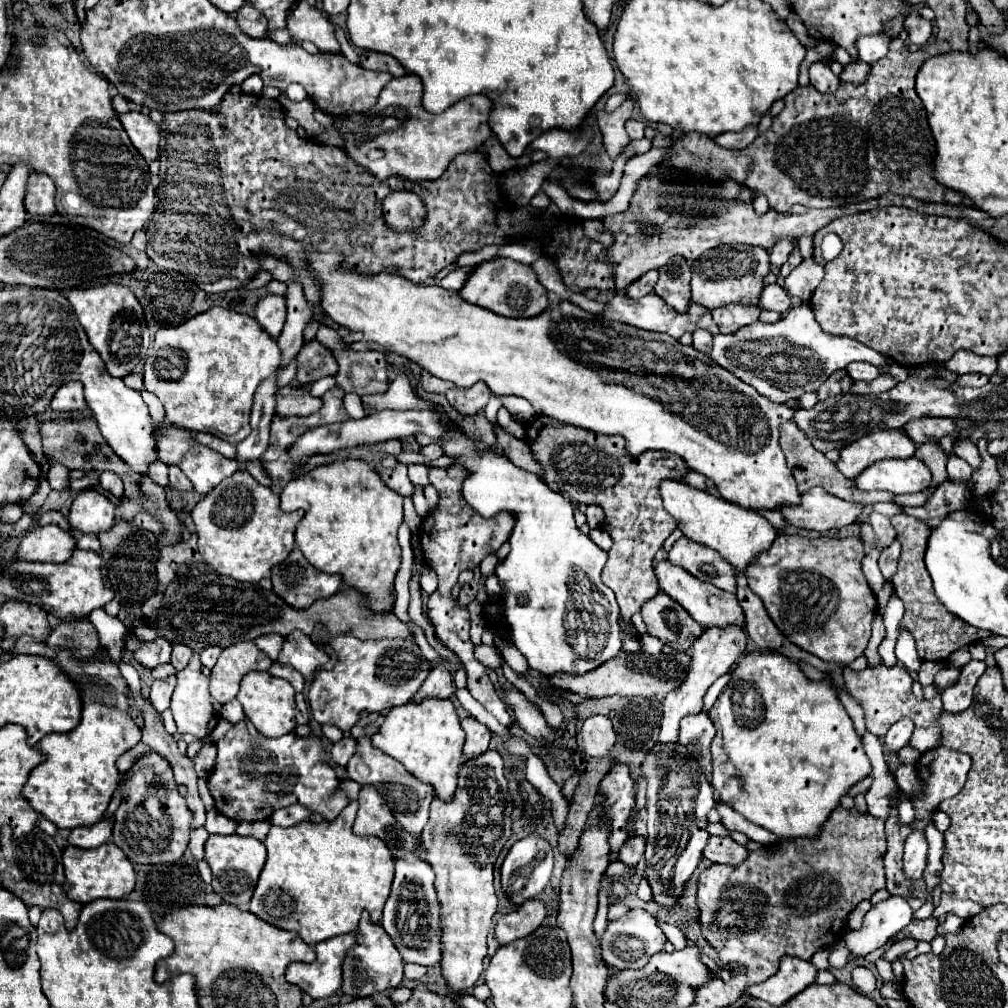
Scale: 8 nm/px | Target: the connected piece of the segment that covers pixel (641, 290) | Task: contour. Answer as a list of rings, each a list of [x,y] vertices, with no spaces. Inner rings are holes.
[[[657,269],[655,271],[649,271],[649,273],[643,273],[637,281],[633,281],[627,289],[625,289],[625,295],[629,295],[631,299],[639,299],[639,297],[645,297],[653,291],[653,285],[657,283]]]

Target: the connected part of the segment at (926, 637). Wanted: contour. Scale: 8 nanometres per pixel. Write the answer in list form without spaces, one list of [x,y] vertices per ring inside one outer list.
[[[895,515],[891,517],[891,523],[897,531],[897,537],[903,545],[901,557],[899,557],[899,569],[893,575],[891,583],[895,587],[895,595],[905,605],[905,615],[901,621],[901,629],[907,629],[917,645],[917,655],[921,661],[945,661],[953,651],[971,645],[973,641],[985,639],[991,633],[985,633],[981,629],[973,629],[971,625],[965,625],[965,621],[959,621],[959,617],[951,617],[951,613],[945,613],[945,607],[937,601],[931,577],[925,569],[923,557],[925,557],[925,541],[929,537],[929,527],[909,515]]]

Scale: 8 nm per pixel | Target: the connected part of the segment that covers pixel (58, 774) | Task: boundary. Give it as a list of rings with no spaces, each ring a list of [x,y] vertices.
[[[21,637],[15,643],[15,653],[43,655],[55,659],[59,667],[77,681],[81,687],[83,715],[81,723],[63,735],[47,735],[39,749],[45,755],[45,761],[31,771],[29,781],[23,787],[23,797],[31,807],[55,823],[59,829],[75,829],[81,825],[95,825],[103,819],[103,813],[111,801],[113,791],[119,785],[119,771],[115,761],[127,749],[135,747],[142,739],[141,729],[129,717],[129,699],[125,695],[127,683],[121,677],[119,667],[103,655],[95,657],[89,663],[77,663],[67,649],[51,649],[45,643],[37,643],[31,637]]]

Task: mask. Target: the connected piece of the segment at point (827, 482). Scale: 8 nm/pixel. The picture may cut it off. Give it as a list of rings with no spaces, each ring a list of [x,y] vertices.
[[[785,421],[781,423],[781,437],[779,437],[779,445],[785,453],[785,459],[787,459],[787,465],[799,485],[799,493],[805,493],[809,491],[811,487],[823,487],[825,491],[829,491],[831,495],[837,495],[839,499],[845,499],[845,501],[853,501],[853,503],[863,503],[863,505],[873,505],[877,501],[891,501],[891,493],[881,493],[881,491],[873,491],[873,493],[861,493],[853,483],[851,479],[845,479],[843,473],[835,467],[835,463],[831,463],[825,455],[821,455],[821,451],[817,451],[811,441],[801,435],[801,429],[797,429],[797,425],[793,425],[793,421]]]

